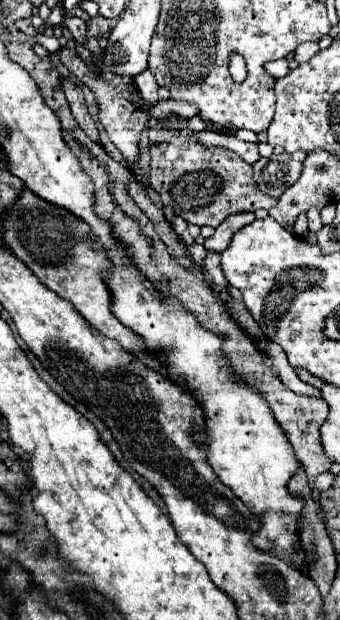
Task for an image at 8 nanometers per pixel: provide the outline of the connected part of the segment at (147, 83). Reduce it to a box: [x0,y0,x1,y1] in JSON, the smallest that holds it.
[134,69,158,103]

